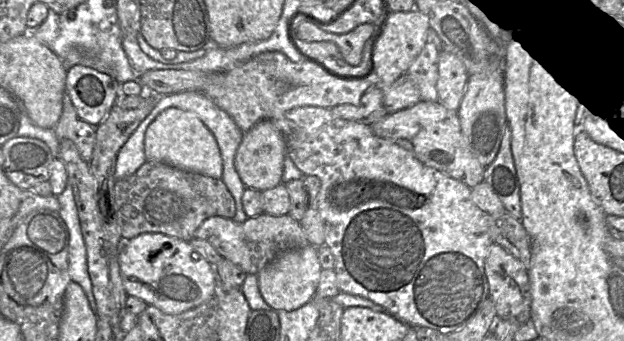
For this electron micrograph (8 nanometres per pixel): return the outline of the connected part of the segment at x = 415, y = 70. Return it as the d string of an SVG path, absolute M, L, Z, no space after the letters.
M427 42L410 65L407 73L419 88L423 101L438 101L438 57L440 49Z

